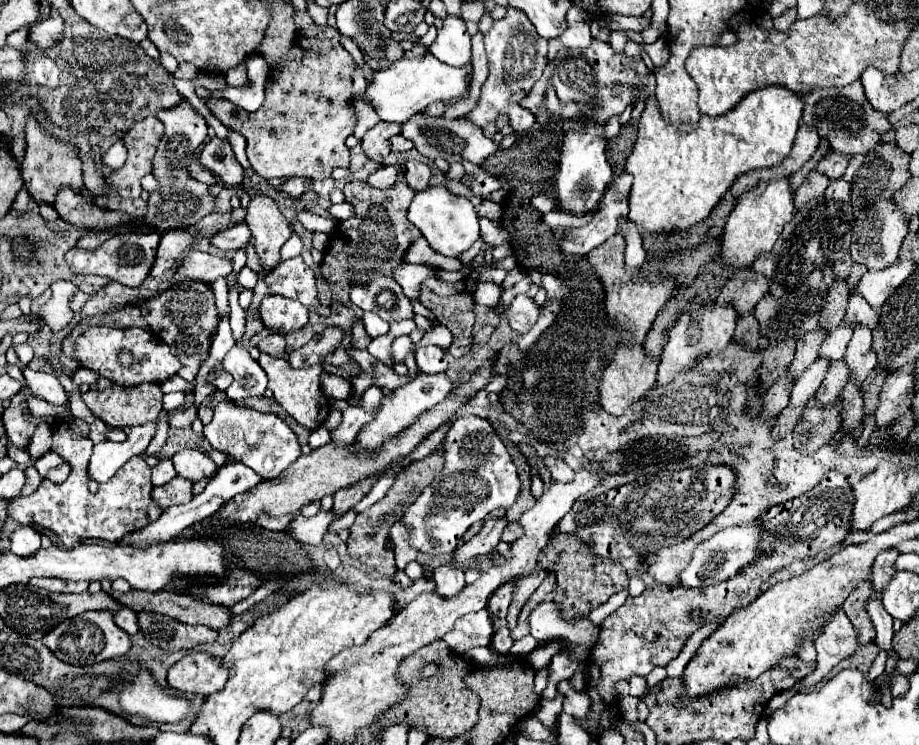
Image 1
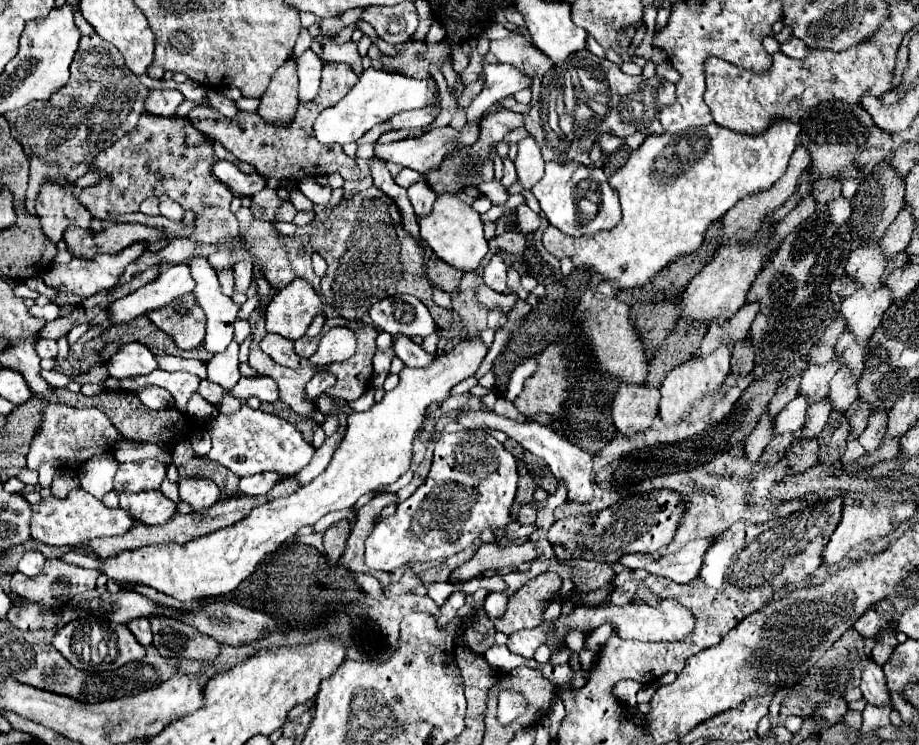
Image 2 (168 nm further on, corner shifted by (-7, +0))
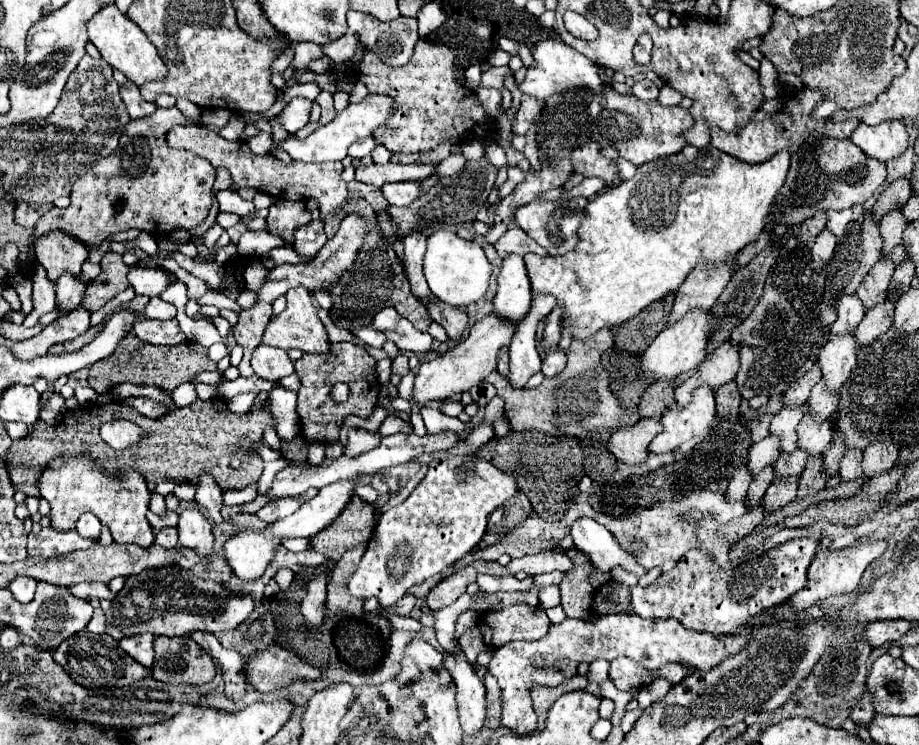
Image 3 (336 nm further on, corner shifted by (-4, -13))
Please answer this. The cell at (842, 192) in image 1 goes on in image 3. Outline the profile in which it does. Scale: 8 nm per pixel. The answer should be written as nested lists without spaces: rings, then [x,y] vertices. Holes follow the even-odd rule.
[[[822,231],[816,239],[816,243],[812,245],[812,269],[818,271],[822,265],[826,265],[834,253],[836,247],[836,237],[830,231]]]

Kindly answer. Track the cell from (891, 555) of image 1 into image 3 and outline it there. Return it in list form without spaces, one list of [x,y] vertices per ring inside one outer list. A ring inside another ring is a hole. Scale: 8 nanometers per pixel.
[[[868,691],[862,695],[862,699],[858,701],[858,705],[852,709],[850,719],[858,725],[858,727],[868,727],[870,721],[874,719],[874,711],[872,711],[872,699],[868,695]]]

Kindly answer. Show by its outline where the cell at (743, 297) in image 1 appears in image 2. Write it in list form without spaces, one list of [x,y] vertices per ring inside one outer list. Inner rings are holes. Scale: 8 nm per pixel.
[[[745,302],[745,306],[741,306],[731,318],[727,318],[725,322],[713,322],[709,326],[709,332],[705,334],[699,354],[707,356],[711,354],[719,344],[723,342],[737,342],[743,340],[749,334],[749,326],[753,322],[753,318],[759,312],[759,302]]]

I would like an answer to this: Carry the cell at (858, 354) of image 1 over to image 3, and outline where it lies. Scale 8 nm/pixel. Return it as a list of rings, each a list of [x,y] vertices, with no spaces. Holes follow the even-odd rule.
[[[802,419],[802,423],[796,427],[796,435],[798,435],[798,447],[806,455],[822,455],[832,439],[832,423],[820,421],[812,425],[810,419]]]

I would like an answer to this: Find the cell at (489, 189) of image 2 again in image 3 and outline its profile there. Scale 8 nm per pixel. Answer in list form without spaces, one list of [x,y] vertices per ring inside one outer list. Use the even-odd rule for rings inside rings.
[[[510,255],[502,263],[498,275],[498,293],[494,299],[494,313],[520,321],[530,311],[530,281],[526,275],[524,259],[520,255]]]

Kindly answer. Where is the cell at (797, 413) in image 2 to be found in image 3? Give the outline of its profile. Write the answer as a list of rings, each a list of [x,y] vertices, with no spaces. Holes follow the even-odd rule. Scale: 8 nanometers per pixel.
[[[766,437],[766,439],[762,439],[760,443],[754,443],[754,445],[750,447],[746,467],[748,467],[748,471],[750,471],[752,475],[758,475],[764,467],[776,463],[776,459],[780,457],[780,451],[778,451],[780,447],[778,447],[778,443],[780,443],[780,441],[772,439],[772,437]]]

